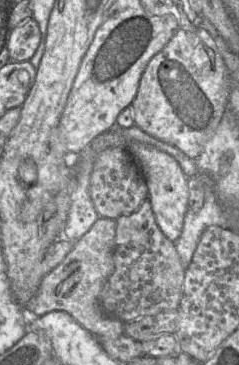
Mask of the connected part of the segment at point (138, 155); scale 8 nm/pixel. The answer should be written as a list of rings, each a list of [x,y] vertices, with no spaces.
[[[111,129],[96,137],[83,152],[100,153],[110,147],[125,149],[137,162],[148,187],[148,200],[156,223],[162,233],[172,242],[180,237],[189,208],[188,179],[179,163],[169,154],[145,143],[125,139],[118,130]]]

